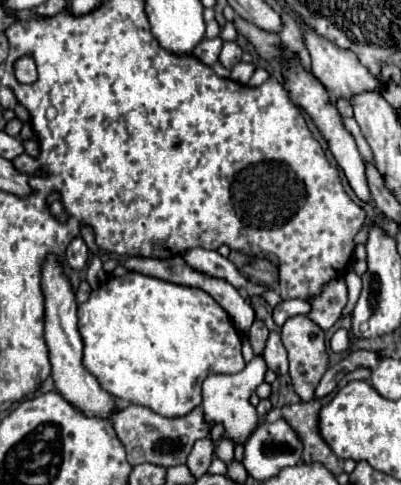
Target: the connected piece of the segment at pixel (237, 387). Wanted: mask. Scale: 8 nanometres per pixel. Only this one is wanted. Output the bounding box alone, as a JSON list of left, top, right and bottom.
[202,356,266,444]

